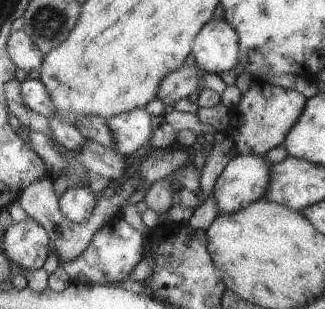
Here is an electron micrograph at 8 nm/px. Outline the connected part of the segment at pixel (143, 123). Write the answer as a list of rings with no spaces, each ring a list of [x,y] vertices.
[[[138,108],[106,119],[114,134],[114,149],[126,157],[140,147],[150,146],[154,131],[152,116],[145,108]]]

